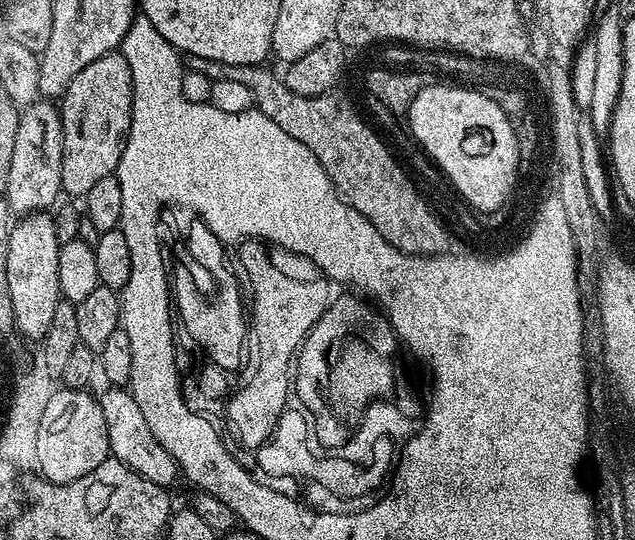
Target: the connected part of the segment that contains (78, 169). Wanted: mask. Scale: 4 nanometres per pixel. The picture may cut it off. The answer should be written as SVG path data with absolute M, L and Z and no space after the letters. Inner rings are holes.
M111 53L104 57L96 57L92 65L84 65L76 77L68 85L68 89L60 96L60 112L63 127L62 188L67 195L85 197L92 185L99 183L104 177L115 174L122 150L126 144L126 134L130 131L132 117L132 69L128 69L128 61L121 53Z

